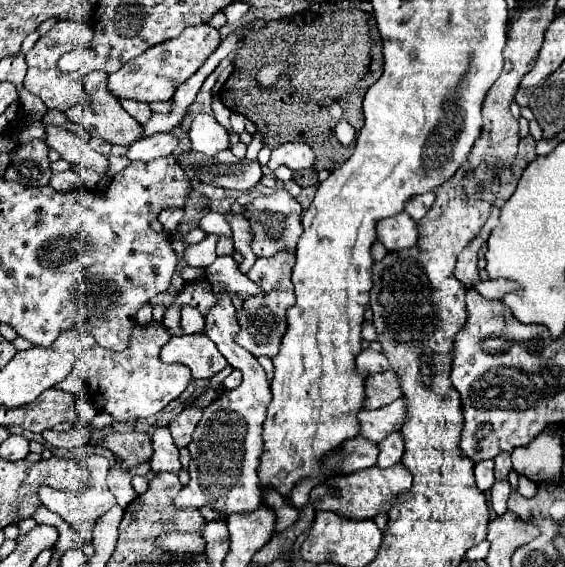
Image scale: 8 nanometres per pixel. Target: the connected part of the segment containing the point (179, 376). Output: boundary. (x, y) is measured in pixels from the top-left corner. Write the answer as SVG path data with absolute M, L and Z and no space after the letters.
M149 322L149 326L133 328L131 344L123 352L95 346L83 354L83 362L89 366L89 398L97 412L111 414L113 422L129 422L149 418L161 412L171 400L181 396L191 380L191 374L187 366L163 364L159 360L159 350L169 338L171 334L163 324Z

